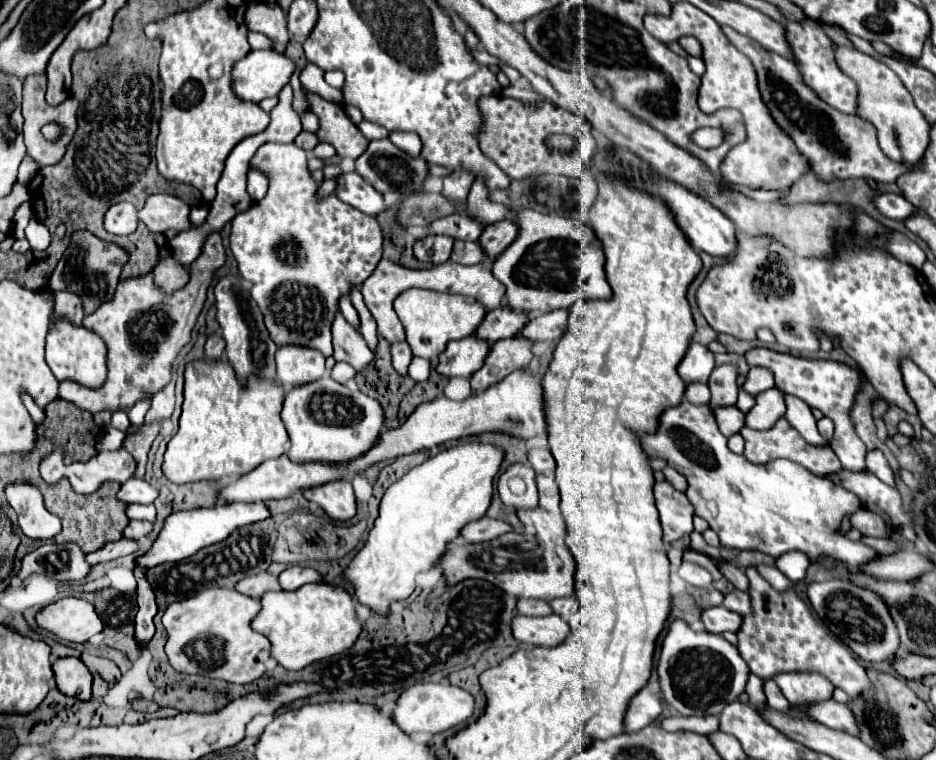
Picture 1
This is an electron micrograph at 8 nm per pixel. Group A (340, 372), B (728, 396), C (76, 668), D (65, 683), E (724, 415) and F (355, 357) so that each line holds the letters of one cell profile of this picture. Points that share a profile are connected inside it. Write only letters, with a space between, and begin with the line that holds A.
A
B
C D
E
F

